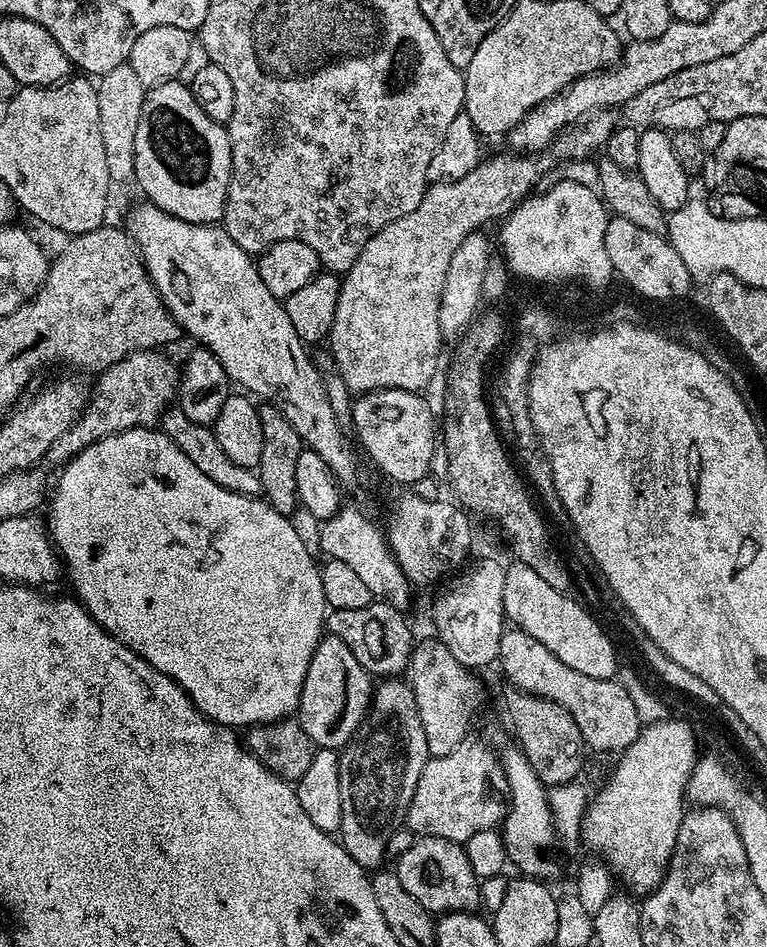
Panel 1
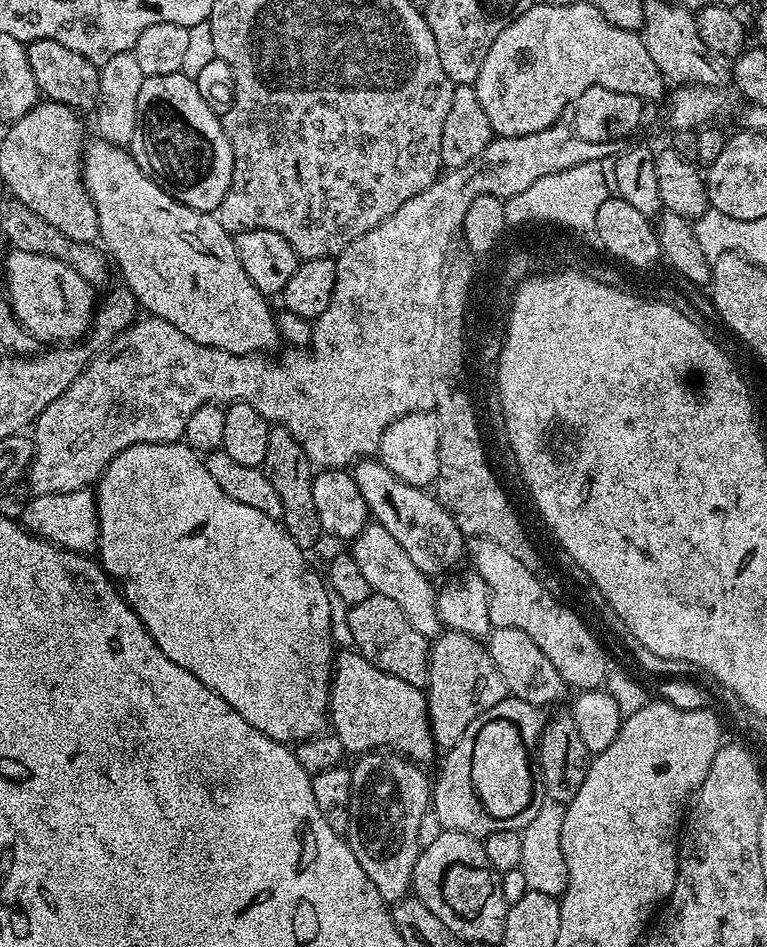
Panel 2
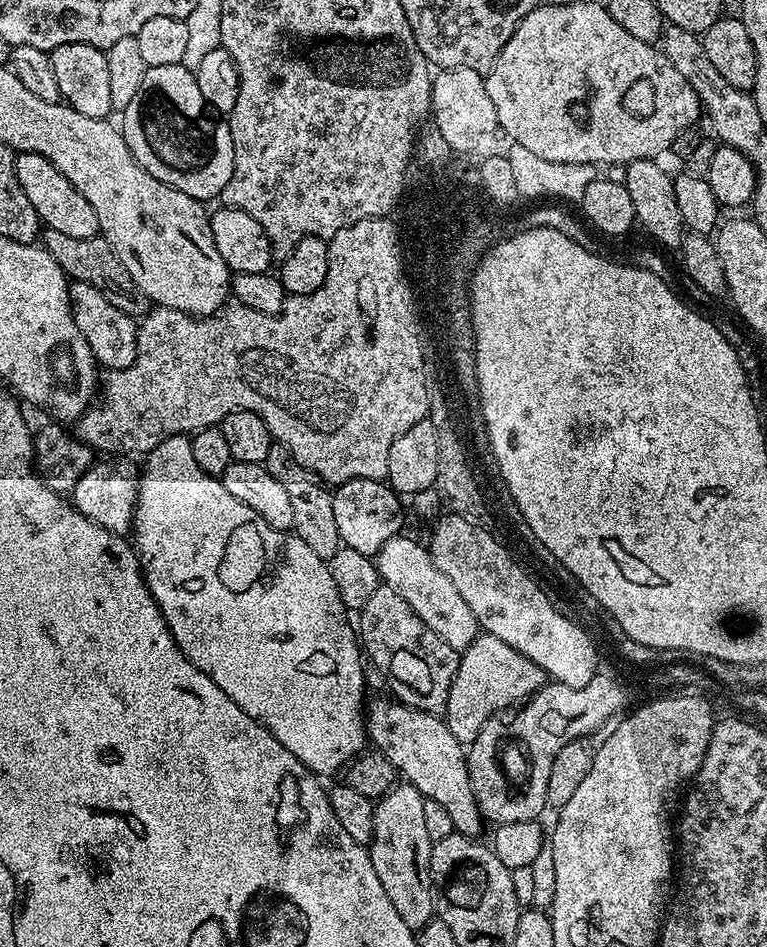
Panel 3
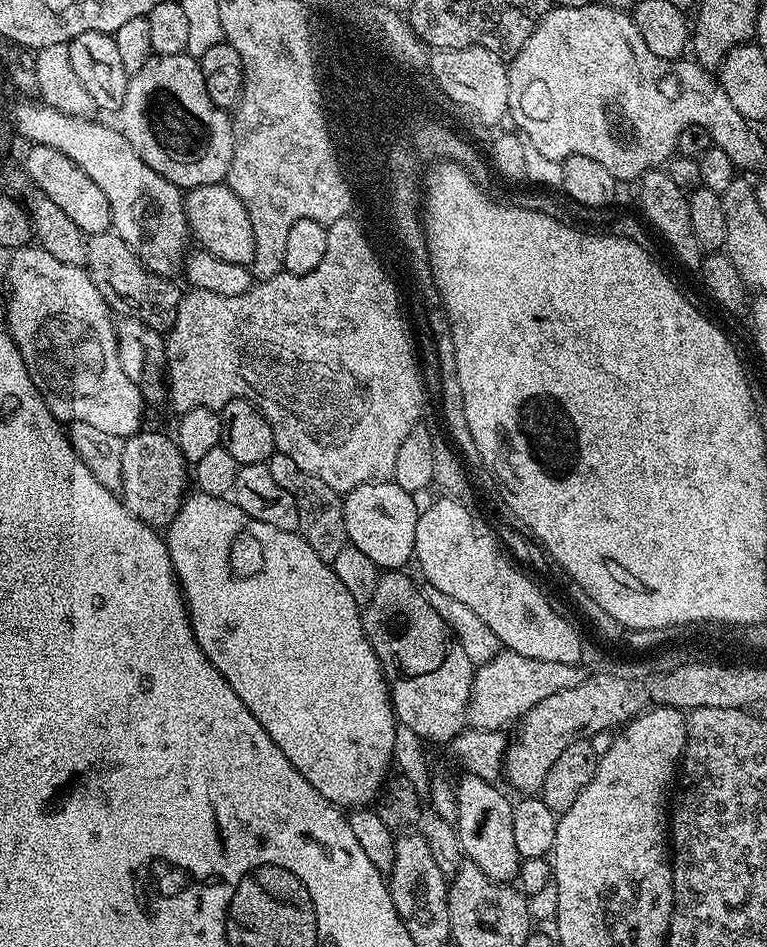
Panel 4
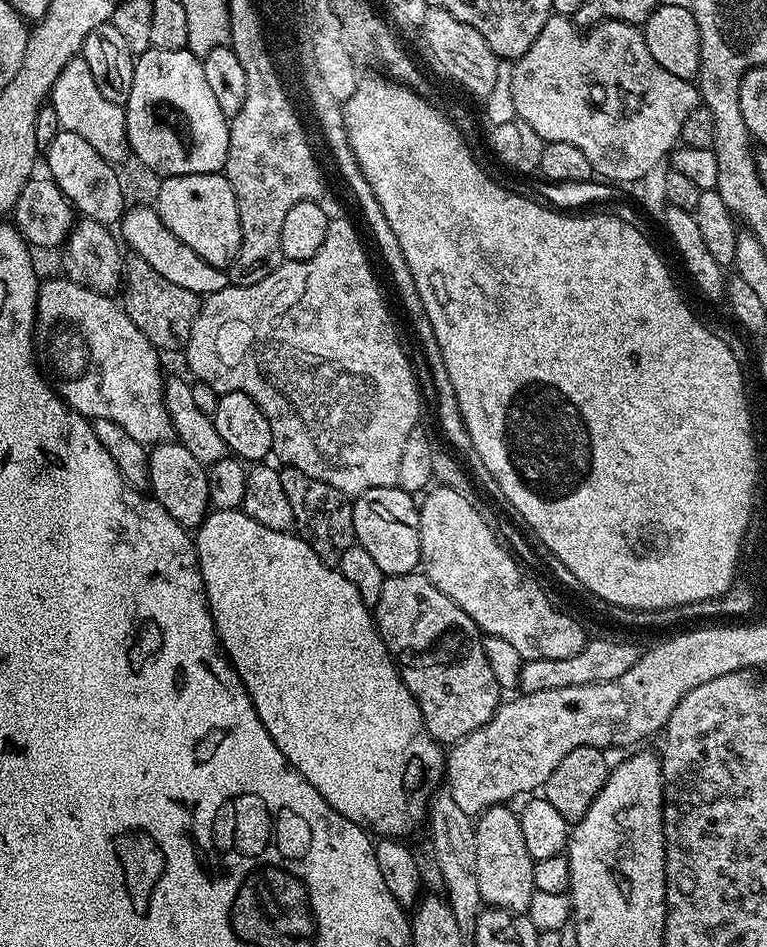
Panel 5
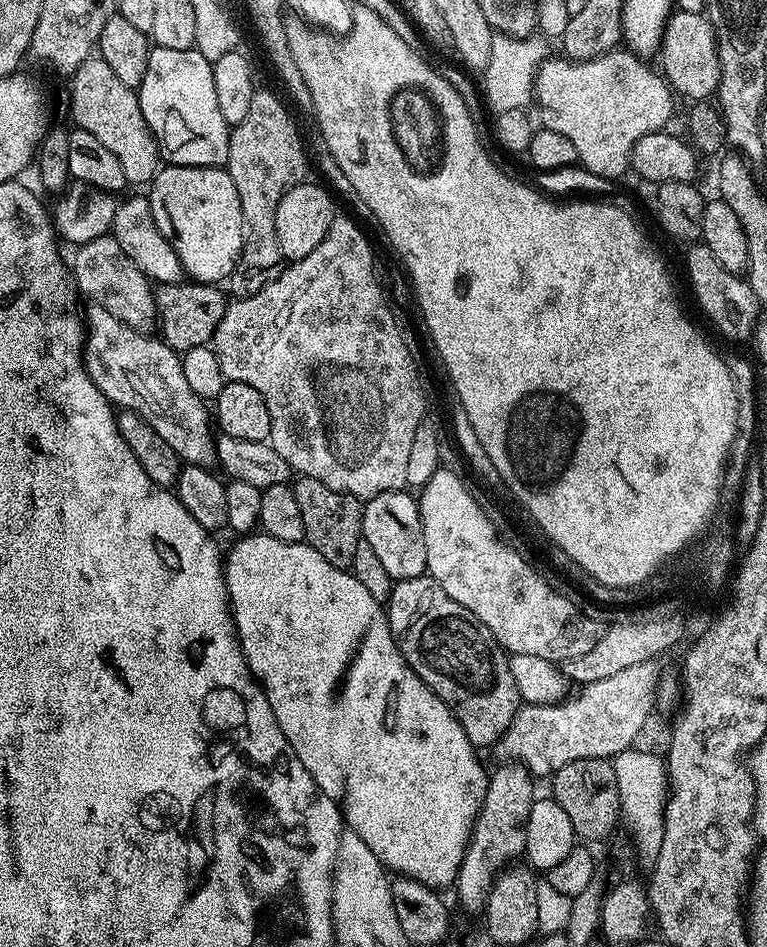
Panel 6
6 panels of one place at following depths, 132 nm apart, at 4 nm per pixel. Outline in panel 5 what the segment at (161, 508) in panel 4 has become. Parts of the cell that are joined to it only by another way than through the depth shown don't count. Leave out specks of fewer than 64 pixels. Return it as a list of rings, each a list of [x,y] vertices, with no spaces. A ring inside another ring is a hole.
[[[165,442],[157,444],[148,453],[148,488],[151,495],[164,507],[166,514],[170,514],[170,518],[174,518],[174,522],[178,522],[186,529],[195,530],[199,528],[204,517],[210,511],[208,503],[208,473],[205,465],[198,462],[198,458],[194,458],[194,454],[190,454],[190,450],[186,450],[186,446],[179,442]]]

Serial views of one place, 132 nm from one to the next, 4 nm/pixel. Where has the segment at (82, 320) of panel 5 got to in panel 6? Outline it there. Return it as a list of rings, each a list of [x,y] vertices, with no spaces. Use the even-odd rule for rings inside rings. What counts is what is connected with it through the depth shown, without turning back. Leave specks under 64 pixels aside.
[[[92,306],[86,316],[86,339],[82,353],[84,368],[89,378],[100,388],[100,393],[105,396],[109,404],[120,410],[137,412],[174,450],[184,464],[198,464],[208,466],[216,459],[216,446],[214,436],[208,433],[208,420],[210,424],[210,412],[206,409],[205,401],[200,399],[194,390],[190,390],[190,382],[186,382],[186,374],[182,374],[181,353],[176,352],[164,343],[163,339],[152,334],[136,332],[130,326],[120,324],[114,314],[110,314],[105,308]]]

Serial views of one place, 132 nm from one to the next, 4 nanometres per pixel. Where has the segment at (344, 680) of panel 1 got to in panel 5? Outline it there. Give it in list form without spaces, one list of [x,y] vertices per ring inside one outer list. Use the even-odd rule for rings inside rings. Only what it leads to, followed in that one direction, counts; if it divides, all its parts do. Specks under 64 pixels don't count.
[[[497,802],[480,813],[475,821],[478,890],[481,891],[481,898],[487,907],[524,914],[530,906],[530,898],[534,898],[537,892],[534,886],[536,861],[530,858],[526,850],[519,815],[508,808],[511,807]]]

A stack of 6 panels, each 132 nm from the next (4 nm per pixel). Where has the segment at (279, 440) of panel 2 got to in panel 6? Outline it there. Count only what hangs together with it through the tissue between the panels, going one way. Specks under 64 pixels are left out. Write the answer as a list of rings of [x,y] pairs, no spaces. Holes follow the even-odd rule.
[[[300,476],[297,484],[291,485],[294,502],[298,502],[298,510],[302,510],[302,526],[304,527],[304,540],[330,566],[351,569],[354,550],[358,550],[358,542],[362,539],[360,527],[364,517],[364,504],[361,497],[351,496],[338,490],[330,490],[326,482],[318,482],[318,478]]]

